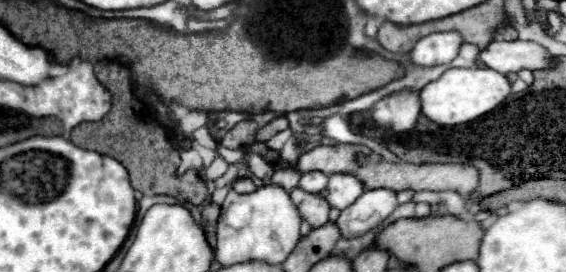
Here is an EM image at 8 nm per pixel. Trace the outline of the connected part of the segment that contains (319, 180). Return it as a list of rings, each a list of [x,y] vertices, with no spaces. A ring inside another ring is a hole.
[[[312,171],[312,173],[302,175],[302,179],[298,183],[298,187],[308,193],[320,193],[326,185],[328,185],[328,175],[324,175],[320,171]]]

